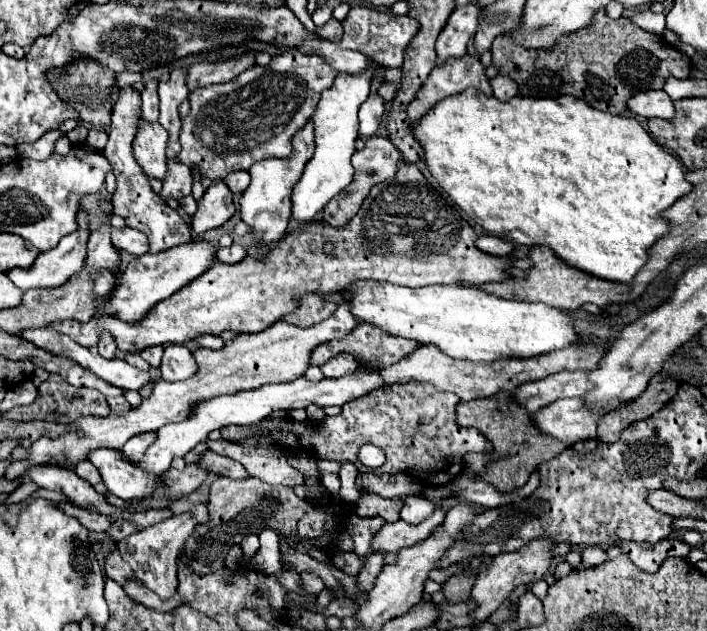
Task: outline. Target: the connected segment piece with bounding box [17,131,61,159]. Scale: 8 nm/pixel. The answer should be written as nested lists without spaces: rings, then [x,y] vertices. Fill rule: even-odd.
[[[49,131],[43,137],[39,137],[35,143],[29,145],[19,145],[17,151],[21,157],[31,157],[31,159],[47,159],[53,153],[55,141],[61,137],[59,131]]]

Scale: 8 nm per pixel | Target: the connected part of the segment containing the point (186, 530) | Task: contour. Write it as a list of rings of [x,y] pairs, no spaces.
[[[191,511],[177,513],[163,523],[151,525],[143,531],[137,531],[123,541],[119,541],[117,549],[123,557],[123,561],[133,569],[135,577],[151,587],[153,593],[157,593],[161,599],[171,599],[177,593],[177,555],[183,549],[187,537],[195,531],[197,527],[197,517]]]

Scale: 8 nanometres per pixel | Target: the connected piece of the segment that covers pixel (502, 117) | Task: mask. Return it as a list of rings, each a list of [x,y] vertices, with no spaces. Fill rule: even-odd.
[[[467,89],[451,99],[445,99],[419,127],[415,127],[415,137],[425,149],[425,161],[429,165],[431,175],[439,181],[439,185],[451,195],[451,199],[487,233],[491,235],[505,235],[513,239],[515,243],[533,247],[533,245],[545,245],[555,251],[555,255],[567,263],[569,267],[575,267],[579,271],[585,271],[589,275],[595,275],[599,279],[615,281],[615,283],[631,283],[637,271],[649,261],[649,249],[663,239],[671,231],[671,223],[661,215],[667,207],[671,207],[679,197],[683,197],[683,189],[691,189],[691,183],[685,179],[683,163],[675,159],[669,151],[661,149],[651,135],[635,121],[633,117],[615,117],[607,115],[603,111],[595,111],[593,107],[587,107],[583,99],[571,99],[571,95],[563,99],[523,99],[515,97],[507,103],[497,101],[495,97],[485,97],[481,91]]]

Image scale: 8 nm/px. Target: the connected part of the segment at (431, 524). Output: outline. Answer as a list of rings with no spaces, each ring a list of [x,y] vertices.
[[[435,507],[435,511],[419,525],[411,525],[403,519],[395,523],[387,523],[379,533],[373,537],[373,551],[383,551],[383,553],[395,553],[401,547],[409,547],[417,541],[427,539],[427,535],[433,533],[437,525],[441,525],[445,519],[445,511],[441,507]]]

